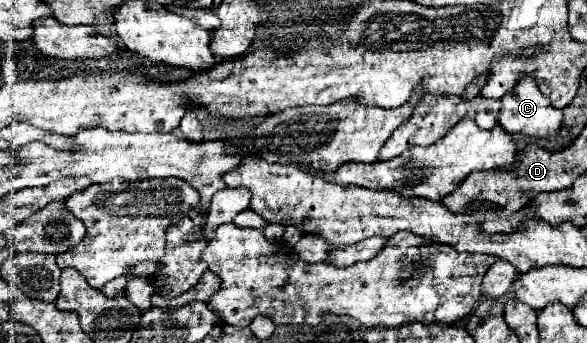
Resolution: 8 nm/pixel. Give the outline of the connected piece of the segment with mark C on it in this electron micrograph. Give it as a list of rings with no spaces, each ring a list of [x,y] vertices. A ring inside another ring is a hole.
[[[523,76],[517,80],[517,86],[513,86],[511,92],[507,92],[501,98],[501,110],[499,110],[499,124],[507,128],[509,134],[525,134],[525,136],[549,136],[557,134],[561,128],[563,114],[557,108],[551,108],[549,98],[537,88],[537,82],[533,76]]]

